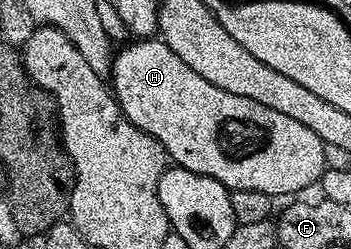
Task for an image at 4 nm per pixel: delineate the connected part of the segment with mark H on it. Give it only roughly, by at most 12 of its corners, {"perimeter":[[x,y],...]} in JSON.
{"perimeter":[[160,38],[113,57],[125,117],[176,167],[274,198],[320,181],[307,126]]}

